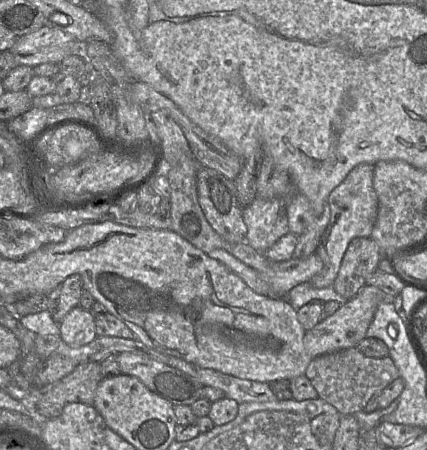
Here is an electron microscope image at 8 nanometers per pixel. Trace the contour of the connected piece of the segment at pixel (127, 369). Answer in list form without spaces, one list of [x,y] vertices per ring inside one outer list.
[[[121,352],[117,361],[122,374],[138,378],[151,392],[173,406],[191,405],[201,398],[203,384],[196,378],[145,354]]]

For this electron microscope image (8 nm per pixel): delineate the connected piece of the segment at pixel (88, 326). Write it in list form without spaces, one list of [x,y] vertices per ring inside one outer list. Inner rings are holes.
[[[79,305],[66,314],[59,327],[61,339],[72,348],[89,344],[97,337],[95,316]]]

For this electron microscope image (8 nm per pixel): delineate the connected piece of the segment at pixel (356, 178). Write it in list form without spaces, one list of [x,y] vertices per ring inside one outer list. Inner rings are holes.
[[[359,164],[330,192],[327,198],[330,220],[315,251],[323,261],[323,268],[308,281],[311,286],[325,288],[333,285],[351,240],[356,237],[370,237],[378,212],[378,198],[373,187],[373,174],[374,164]]]

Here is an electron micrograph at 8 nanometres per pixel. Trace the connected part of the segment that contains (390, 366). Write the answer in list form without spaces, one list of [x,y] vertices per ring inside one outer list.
[[[357,347],[313,358],[305,375],[319,397],[333,405],[342,416],[363,411],[373,395],[381,394],[387,386],[400,377],[399,370],[390,356],[368,357]]]

